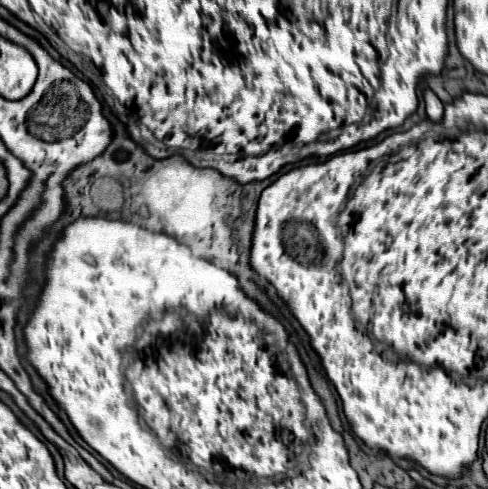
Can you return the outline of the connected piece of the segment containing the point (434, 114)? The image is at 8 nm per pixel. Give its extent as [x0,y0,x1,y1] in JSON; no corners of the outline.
[424,90,444,120]

